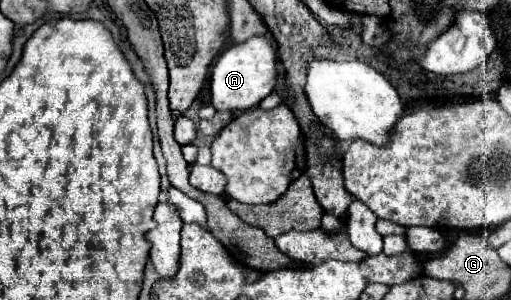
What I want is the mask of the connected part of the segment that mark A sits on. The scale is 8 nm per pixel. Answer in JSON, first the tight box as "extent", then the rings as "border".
{"extent":[210,35,278,111],"border":[[[254,35],[244,43],[236,43],[226,49],[212,67],[210,89],[212,105],[216,111],[246,111],[256,107],[264,97],[268,97],[278,79],[278,51],[272,35]]]}

